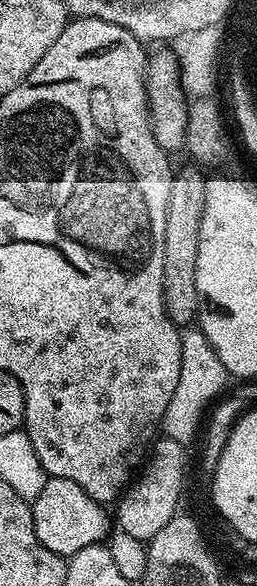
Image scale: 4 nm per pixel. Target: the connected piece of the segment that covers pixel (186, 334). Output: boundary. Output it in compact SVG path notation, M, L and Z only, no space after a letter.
M189 325L183 328L180 332L180 340L182 370L178 373L178 385L174 388L174 397L170 397L170 405L166 405L162 431L167 438L176 439L181 445L188 445L188 442L195 437L196 430L198 430L197 435L201 430L206 412L213 406L214 401L225 394L224 386L230 383L230 376L226 365L218 361L218 353L214 353L214 345L206 341L199 326Z

